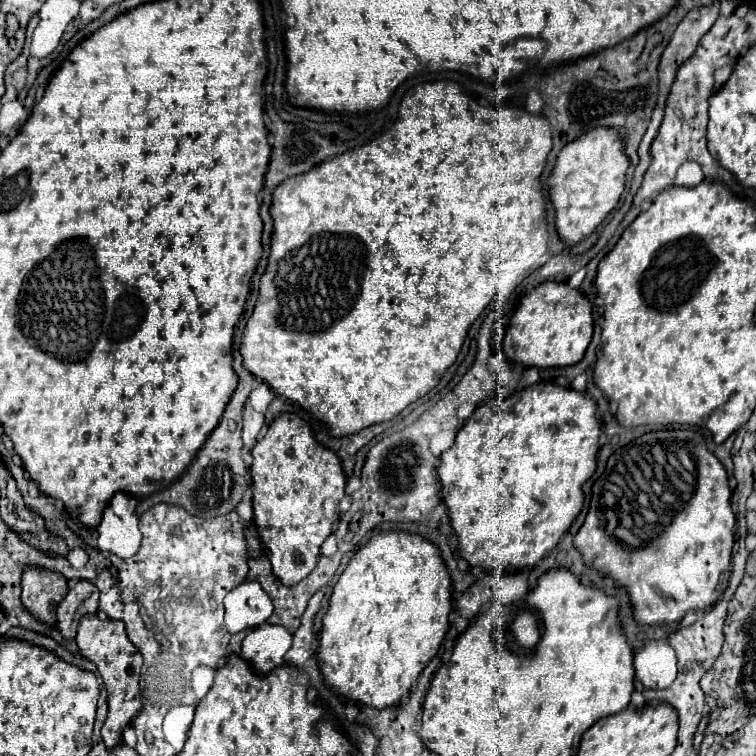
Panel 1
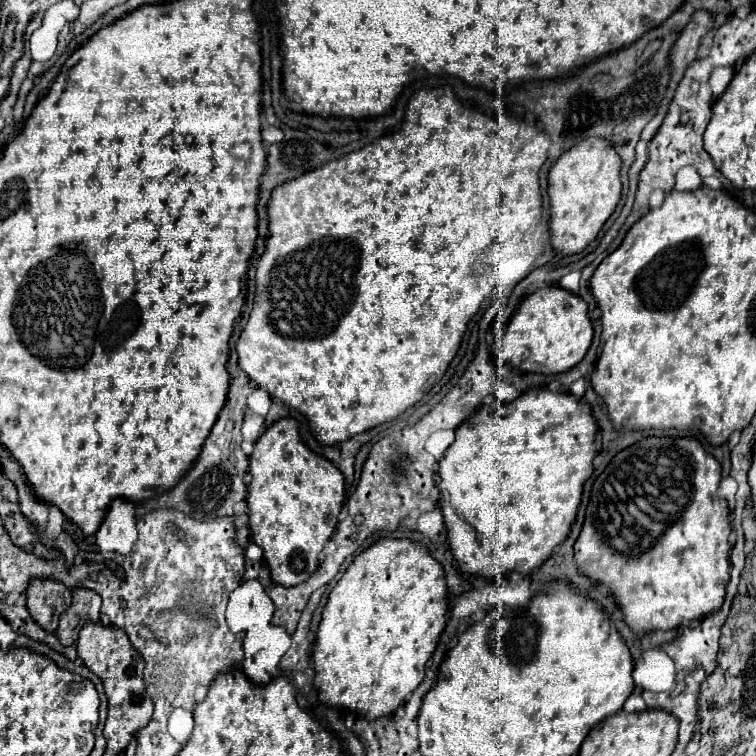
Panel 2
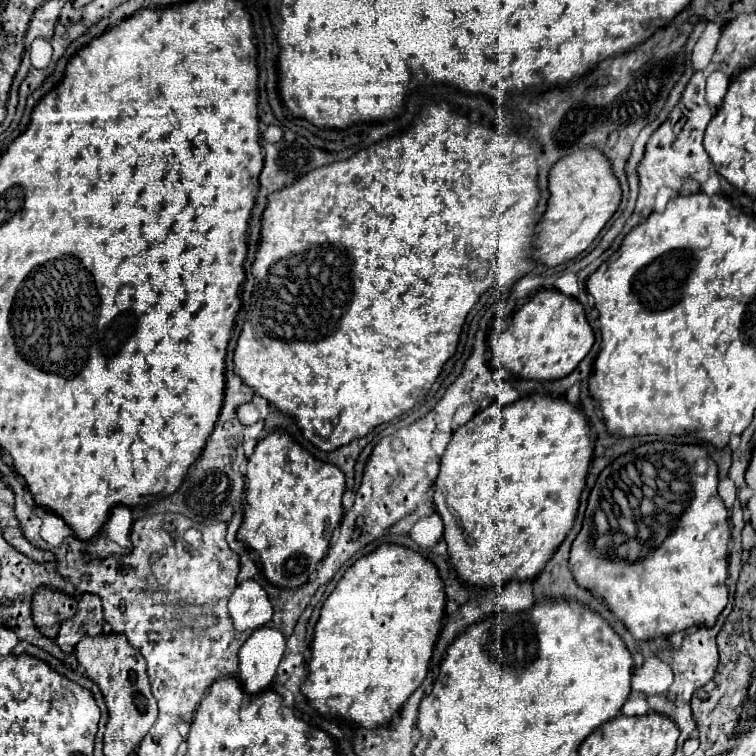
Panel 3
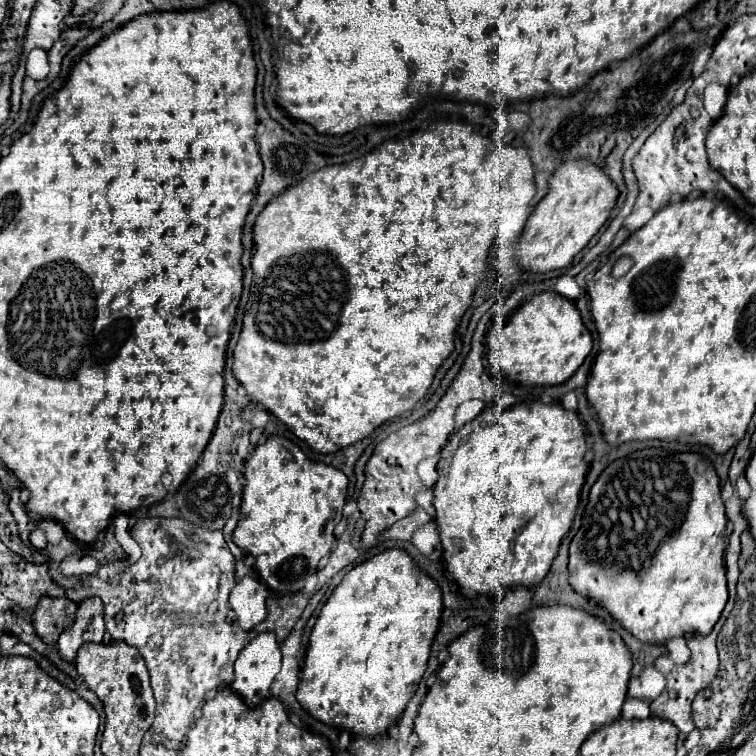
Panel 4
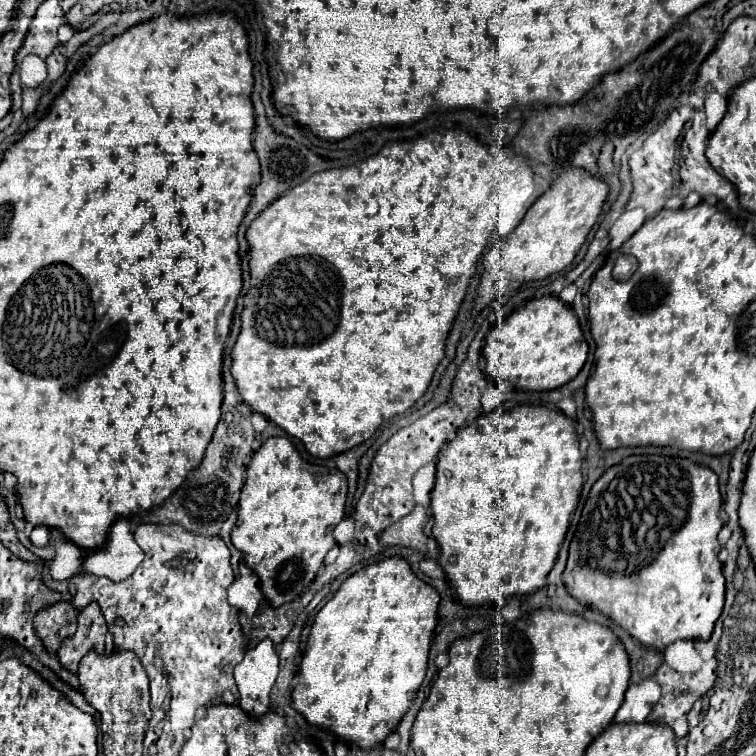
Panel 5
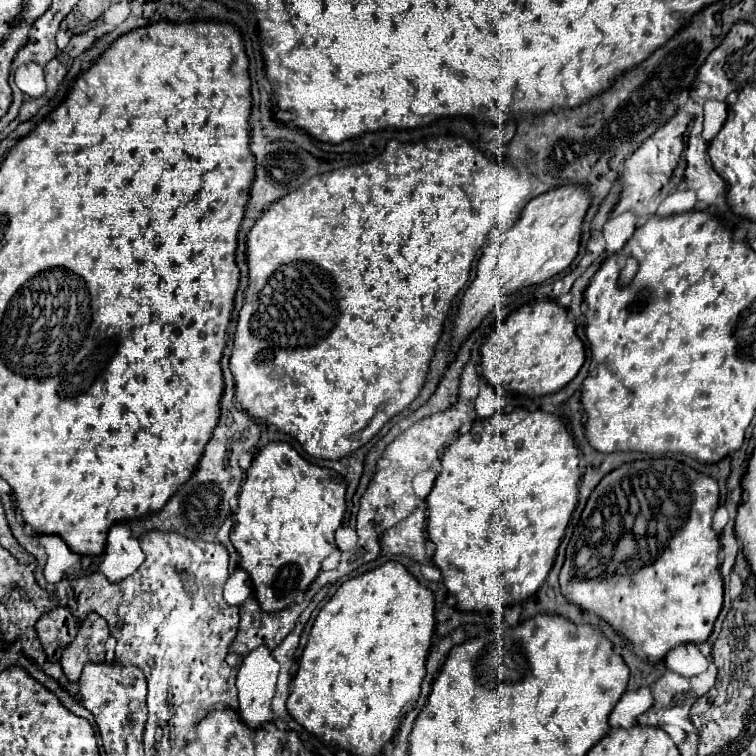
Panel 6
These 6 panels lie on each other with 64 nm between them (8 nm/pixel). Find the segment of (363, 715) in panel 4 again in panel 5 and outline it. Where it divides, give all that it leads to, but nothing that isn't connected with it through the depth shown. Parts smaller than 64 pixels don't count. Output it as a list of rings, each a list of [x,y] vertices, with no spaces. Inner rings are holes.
[[[390,556],[390,558],[384,558],[372,566],[366,566],[358,572],[354,572],[352,576],[348,576],[340,588],[336,590],[336,594],[332,596],[332,600],[328,600],[324,604],[324,608],[316,614],[314,618],[314,624],[312,624],[312,632],[308,636],[308,644],[306,644],[306,652],[304,652],[304,658],[302,658],[302,664],[300,664],[300,672],[298,672],[298,682],[294,686],[294,692],[292,692],[292,706],[302,712],[306,716],[306,720],[310,724],[316,724],[320,728],[326,728],[330,732],[334,732],[336,736],[348,740],[348,742],[354,742],[356,746],[360,748],[374,748],[376,744],[384,742],[384,738],[398,726],[398,722],[402,720],[402,716],[406,714],[406,710],[412,706],[414,698],[416,698],[416,692],[426,676],[426,664],[428,664],[428,650],[430,650],[430,642],[432,642],[432,636],[434,636],[434,630],[436,630],[436,624],[438,624],[438,604],[440,604],[440,596],[438,592],[428,586],[424,580],[420,580],[412,570],[410,570],[410,564],[402,558],[402,556]]]

